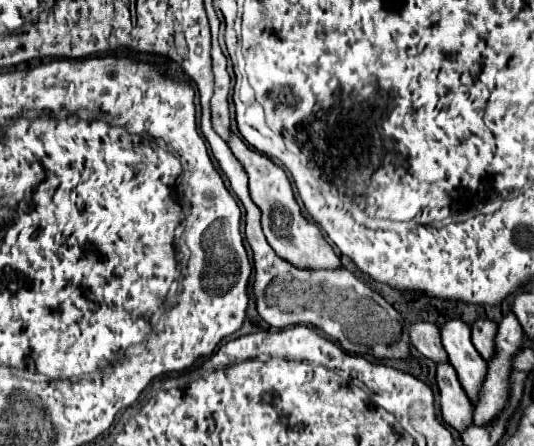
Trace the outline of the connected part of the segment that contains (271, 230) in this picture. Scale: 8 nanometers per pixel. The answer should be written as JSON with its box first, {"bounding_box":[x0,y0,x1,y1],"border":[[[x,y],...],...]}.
{"bounding_box":[227,134,341,268],"border":[[[237,134],[229,136],[227,146],[231,148],[233,156],[241,162],[241,166],[243,166],[247,178],[249,178],[251,200],[261,210],[261,226],[263,226],[263,232],[265,232],[265,238],[267,238],[269,246],[281,258],[285,258],[291,264],[301,266],[301,268],[337,268],[337,266],[341,266],[339,256],[323,240],[321,230],[315,224],[309,224],[303,218],[301,208],[299,208],[299,204],[295,200],[295,194],[293,194],[293,186],[291,186],[287,174],[283,172],[283,168],[279,168],[277,164],[273,164],[261,152],[249,148]]]}

